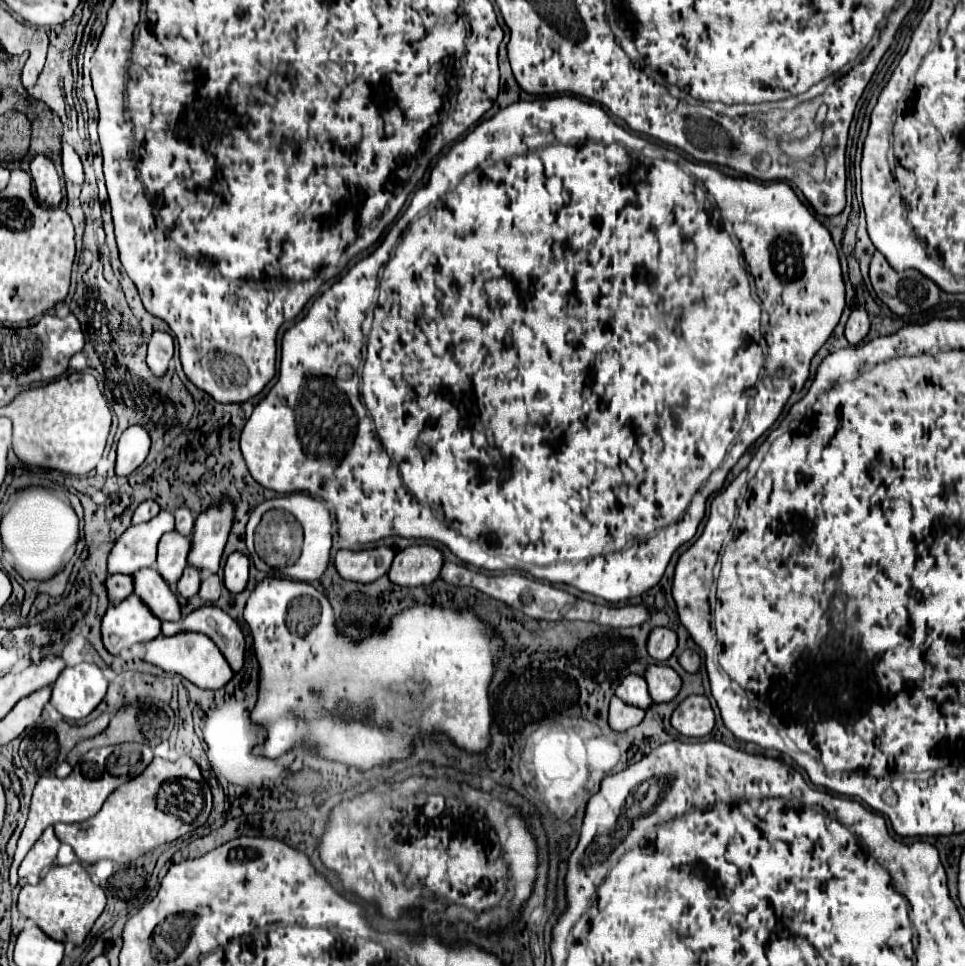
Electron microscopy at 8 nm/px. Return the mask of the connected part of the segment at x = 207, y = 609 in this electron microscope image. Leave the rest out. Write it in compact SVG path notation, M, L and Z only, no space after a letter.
M202 605L194 609L190 615L186 615L180 623L170 623L170 621L162 623L164 635L174 635L178 631L198 631L198 633L208 635L224 653L232 671L238 673L242 669L244 653L246 653L246 641L244 641L242 629L220 607Z

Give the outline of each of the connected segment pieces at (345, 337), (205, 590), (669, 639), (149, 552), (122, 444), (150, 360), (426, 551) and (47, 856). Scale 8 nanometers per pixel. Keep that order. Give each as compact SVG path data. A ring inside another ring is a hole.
M558 95L558 97L546 97L546 99L534 99L534 101L516 101L516 103L512 103L512 105L508 105L508 107L506 107L506 109L500 109L500 111L498 111L498 113L496 113L496 115L494 115L494 117L490 117L490 119L486 119L486 121L482 121L482 123L480 123L480 125L478 125L478 127L476 127L476 129L474 129L474 131L472 131L472 133L468 133L468 135L466 135L466 137L464 137L464 139L462 139L462 141L458 141L458 143L456 143L456 145L452 145L452 147L450 147L450 151L448 151L448 153L446 153L446 155L444 155L444 157L440 157L440 161L438 161L438 163L436 163L436 167L434 167L434 169L432 169L432 173L430 173L430 179L428 179L428 183L426 183L426 185L424 185L424 187L420 187L420 189L418 189L418 191L416 191L416 195L414 195L414 197L412 197L412 203L410 203L410 205L408 205L408 209L406 209L406 213L404 213L404 215L402 215L402 217L400 217L400 219L398 219L398 221L396 221L396 223L394 223L394 227L392 227L392 229L390 229L390 231L388 231L388 233L386 233L386 237L384 237L384 239L382 239L382 243L380 243L380 244L379 244L379 245L378 245L378 249L376 249L376 251L374 251L374 253L372 253L372 254L370 254L370 255L369 255L369 256L368 256L368 257L366 257L366 259L360 259L360 261L358 261L358 263L356 263L356 265L354 265L354 267L352 267L352 269L350 269L350 271L348 271L348 273L346 273L346 275L344 275L344 277L342 277L342 279L340 279L340 281L338 281L338 283L334 283L334 285L332 285L332 287L330 287L330 289L328 289L328 291L324 291L324 293L322 293L322 295L320 295L320 297L318 297L318 299L316 299L316 301L314 301L314 303L312 303L312 307L310 307L310 311L308 311L308 313L306 313L306 315L304 315L304 319L300 319L300 321L298 321L298 323L296 323L296 325L292 325L292 327L290 327L290 329L288 329L288 331L286 331L286 333L284 333L284 335L282 335L282 357L280 357L280 375L278 375L278 381L276 381L276 383L274 383L274 387L272 387L272 389L270 389L270 393L268 393L268 395L266 395L266 397L264 397L264 399L262 399L262 401L260 401L260 403L258 403L258 405L256 405L256 409L254 409L254 413L252 413L252 417L250 417L250 419L248 419L248 423L246 423L246 425L244 425L244 429L242 429L242 437L240 437L240 447L242 447L242 455L244 455L244 457L246 457L246 465L248 465L248 469L250 469L250 475L252 475L252 477L254 477L254 479L256 479L256 481L258 481L258 483L260 483L260 485L262 485L262 487L266 487L266 489L272 489L272 491L276 491L276 493L292 493L292 491L304 491L304 493L308 493L308 495L320 495L320 497L322 497L322 499L324 499L324 501L326 501L326 503L328 503L328 505L332 505L332 507L334 507L334 515L336 515L336 521L338 521L338 533L340 533L340 537L342 537L342 539L344 539L344 543L346 543L346 545L348 545L348 547L350 547L350 549L360 549L360 547L362 547L362 545L368 545L368 543L374 543L374 541L378 541L378 539L382 539L382 537L388 537L388 535L400 535L400 537L412 537L412 539L432 539L432 541L440 541L440 543L442 543L442 545L446 545L446 547L448 547L448 549L450 549L450 551L452 551L452 553L454 553L454 555L456 555L456 557L458 557L458 559L462 559L462 561L464 561L464 563L470 563L470 565L474 565L474 567L480 567L480 569L488 569L488 571L506 571L506 569L520 569L520 571L524 571L524 573L528 573L528 575L532 575L532 577L536 577L536 579L542 579L542 581L548 581L548 583L564 583L564 585L572 585L572 587L576 587L576 589L580 589L580 591L584 591L584 593L590 593L590 595L596 595L596 597L602 597L602 599L606 599L606 601L612 601L612 603L618 603L618 601L626 601L626 599L630 599L630 597L638 597L638 595L642 595L642 593L644 593L644 591L648 591L648 589L652 589L652 587L654 587L654 585L656 585L656 583L658 583L658 581L660 581L660 579L662 579L662 575L664 575L664 571L666 571L666 565L668 565L668 561L670 561L670 557L672 557L672 553L674 553L674 551L676 551L676 549L678 549L678 547L680 547L680 545L684 545L684 543L688 543L688 541L690 541L690 539L692 539L692 537L694 537L694 535L696 535L696 529L698 529L698 525L700 525L700 521L702 521L702 517L704 517L704 516L705 516L705 508L706 508L706 502L707 502L707 499L708 499L708 498L709 498L709 497L710 497L710 496L711 496L711 495L712 495L712 494L713 494L713 493L714 493L714 492L717 492L717 491L716 491L716 490L719 490L719 489L721 489L721 488L722 488L722 487L723 487L723 483L724 483L724 482L725 482L725 480L726 480L726 478L727 478L727 475L728 475L728 474L729 474L729 472L730 472L730 470L731 470L731 469L732 469L732 467L734 467L734 465L736 465L736 461L738 461L738 459L740 459L740 457L742 457L742 455L744 455L744 451L746 451L746 449L748 449L748 447L750 447L750 445L752 445L752 443L754 443L754 441L756 441L756 439L758 439L758 438L759 438L759 437L760 437L760 436L761 436L761 435L762 435L762 433L764 433L764 431L768 431L768 429L770 429L770 427L772 427L772 425L774 425L774 423L776 423L776 419L778 419L778 417L780 417L780 413L782 413L782 409L784 409L784 405L786 405L786 403L787 403L787 401L788 401L788 397L790 397L790 395L792 395L792 393L794 393L794 391L800 391L800 389L802 389L802 387L804 387L804 383L806 383L806 379L808 379L808 375L810 375L810 361L812 361L812 357L814 357L814 355L816 355L816 353L818 353L818 349L820 349L820 347L822 347L822 345L824 345L824 343L826 343L826 341L828 341L828 337L830 337L830 335L832 335L832 331L834 331L834 327L836 327L836 325L838 325L838 321L840 321L840 315L842 315L842 311L844 311L844 307L846 307L846 301L844 301L844 281L842 281L842 271L840 271L840 261L838 261L838 251L836 251L836 245L834 245L834 243L832 243L832 237L830 237L830 233L828 233L828 229L826 229L826 227L824 227L824 225L822 225L822 223L820 223L820 221L818 221L818 219L816 219L816 217L814 217L814 215L812 215L812 213L810 213L810 211L808 211L808 207L806 207L806 205L804 205L804 203L802 203L802 201L800 201L800 199L798 199L798 197L796 197L796 193L794 193L794 191L792 191L792 189L790 189L790 185L786 185L786 183L758 183L758 181L752 181L752 179L746 179L746 177L742 177L742 179L740 179L740 177L726 177L726 175L722 175L722 173L720 173L720 171L716 171L716 169L712 169L712 167L708 167L708 165L702 165L702 163L698 163L698 181L702 181L702 187L698 187L698 185L696 185L696 181L694 181L694 177L690 177L690 175L688 175L688 173L684 173L684 171L682 171L682 167L680 167L680 165L678 165L678 163L674 163L674 161L668 161L668 159L648 159L648 157L638 157L638 155L636 155L636 153L632 153L632 149L636 149L636 147L638 147L638 145L640 145L640 139L636 139L636 135L634 135L634 133L630 133L630 131L626 131L626 129L624 129L624 127L620 127L620 125L616 125L616 123L614 123L614 121L612 121L612 119L610 119L610 117L608 117L608 113L606 113L606 111L604 111L604 109L602 109L602 107L600 107L600 105L596 105L596 103L588 103L588 101L582 101L582 99L578 99L578 97L572 97L572 95ZM706 193L710 193L710 195L712 195L712 199L708 199L708 209L706 209ZM722 221L726 221L726 223L730 223L730 225L732 225L732 233L734 233L734 237L736 237L736 239L740 239L740 241L742 241L742 247L740 247L740 249L742 249L742 255L744 255L744 263L746 263L746 273L748 273L748 277L754 277L754 287L756 287L756 297L758 297L758 301L760 301L760 303L764 303L764 309L766 309L766 313L768 313L768 319L769 319L769 325L770 325L770 329L768 329L768 331L766 331L766 335L764 335L764 337L766 337L766 343L767 343L767 346L768 346L768 349L767 349L767 353L766 353L766 361L764 361L764 355L762 355L762 349L760 349L760 345L758 345L758 341L760 341L760 311L758 311L758 303L756 303L756 301L754 301L754 297L752 297L752 293L750 293L750 285L748 285L748 279L744 279L744 267L742 267L742 265L740 265L740 249L739 249L739 247L738 247L738 246L737 246L737 245L736 245L736 244L735 244L735 243L734 243L734 242L733 242L733 241L732 241L732 239L731 239L731 237L730 237L730 235L728 235L728 233L726 233L726 229L724 229L724 225L722 225ZM376 291L378 291L378 305L376 305L376 307L374 307L374 321L372 321L372 329L370 329L370 335L368 335L368 345L366 345L366 347L368 347L368 353L366 353L366 361L364 361L364 367L362 367L362 387L360 387L360 383L358 383L358 375L356 375L356 373L354 373L354 375L352 375L352 377L348 377L348 379L344 379L344 377L340 377L340 375L338 375L338 369L340 369L340 367L342 367L342 365L350 365L350 367L352 367L352 369L354 369L354 371L356 371L356 367L358 367L358 365L360 365L360 361L362 361L362 343L364 343L364 331L362 331L362 323L364 323L364 319L366 319L366 313L368 313L368 309L370 309L370 307L372 307L372 305L374 305L374 297L376 297ZM360 405L362 405L362 407L366 407L366 411L368 411L368 413L370 413L370 417L368 417L368 415L362 415L362 413L358 413L358 407L360 407Z
M210 573L202 579L202 585L200 585L200 593L198 593L204 601L210 601L214 603L218 597L220 597L220 579L216 573Z
M658 627L650 633L650 641L648 641L648 653L652 659L656 661L666 661L674 649L678 645L678 637L674 631L670 629L664 629L664 627Z
M166 509L148 523L128 527L108 557L108 571L136 573L142 567L154 567L156 545L168 531L174 531L174 513Z
M132 425L128 427L120 441L118 441L118 455L116 455L116 475L126 477L130 475L136 467L142 465L150 449L150 435L144 427Z
M156 331L148 341L146 363L148 363L150 371L156 377L164 377L168 371L172 355L174 355L174 339L164 331Z
M412 545L396 553L388 571L392 583L398 585L424 585L438 579L444 565L442 551L432 545Z
M48 827L42 837L34 843L34 847L28 851L28 855L24 857L24 861L20 863L20 869L18 869L18 875L20 877L26 877L30 873L40 873L44 867L52 865L56 853L58 853L58 847L60 847L60 841L56 839L54 835L54 829Z

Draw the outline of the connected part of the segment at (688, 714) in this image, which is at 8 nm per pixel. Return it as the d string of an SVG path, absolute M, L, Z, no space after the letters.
M704 695L686 697L672 713L672 727L686 737L704 737L714 729L714 711Z

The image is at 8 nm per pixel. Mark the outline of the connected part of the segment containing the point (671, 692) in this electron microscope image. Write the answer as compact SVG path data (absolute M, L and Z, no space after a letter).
M650 665L644 677L646 677L654 703L672 701L678 695L680 685L682 685L680 675L668 665Z

